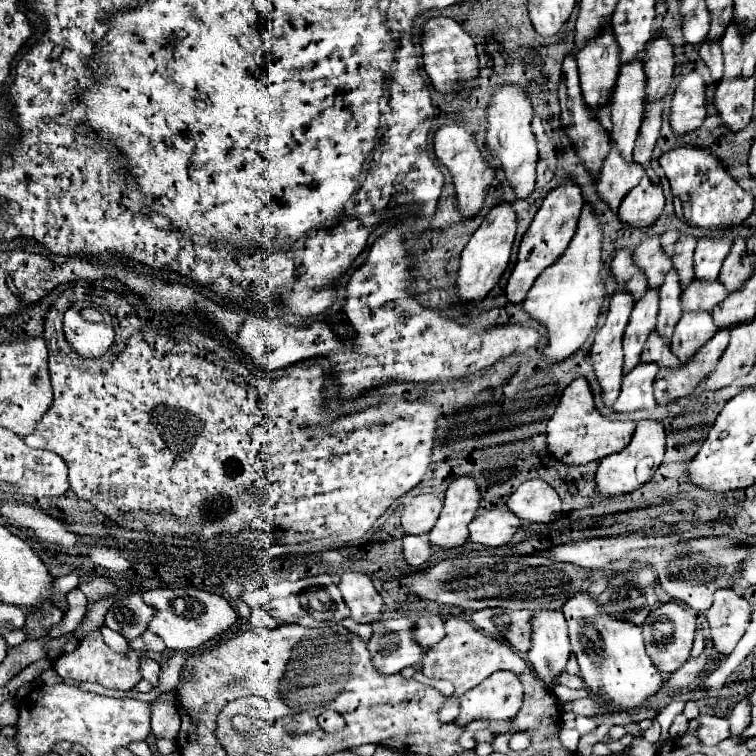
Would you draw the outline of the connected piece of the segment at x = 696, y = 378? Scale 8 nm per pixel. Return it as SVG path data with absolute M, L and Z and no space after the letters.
M720 328L688 362L680 364L678 368L660 368L654 380L656 402L666 404L690 394L694 386L712 372L712 366L716 366L716 358L720 358L726 346L728 328Z

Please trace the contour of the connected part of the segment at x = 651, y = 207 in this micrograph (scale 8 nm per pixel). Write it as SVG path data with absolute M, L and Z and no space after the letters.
M648 176L640 180L638 186L634 186L622 200L618 216L622 222L628 222L632 226L644 228L656 222L664 208L664 194L658 184L654 184Z

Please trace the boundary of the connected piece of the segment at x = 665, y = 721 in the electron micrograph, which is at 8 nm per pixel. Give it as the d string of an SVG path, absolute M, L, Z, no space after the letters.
M675 700L671 702L669 705L664 707L658 716L655 718L656 721L661 725L661 736L660 740L657 742L657 747L661 746L668 738L669 728L673 722L673 720L683 712L685 707L685 702L680 700Z

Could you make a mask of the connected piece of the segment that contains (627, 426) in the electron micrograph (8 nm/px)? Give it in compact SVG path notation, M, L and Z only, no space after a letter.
M586 378L572 380L560 398L560 404L554 416L548 422L546 436L548 436L548 450L552 456L566 464L588 464L592 460L600 460L608 454L620 452L632 438L636 422L632 420L608 420L602 416L594 406L594 394Z

